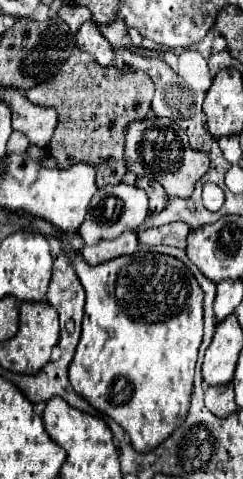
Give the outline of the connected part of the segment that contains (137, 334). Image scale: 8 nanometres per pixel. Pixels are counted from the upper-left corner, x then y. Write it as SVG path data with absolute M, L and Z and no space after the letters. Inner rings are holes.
M64 245L74 269L86 289L86 311L82 337L70 363L70 383L80 397L108 417L112 417L132 441L138 453L156 449L176 431L190 409L194 365L202 343L202 291L192 271L178 259L160 253L134 253L102 265L88 265L76 251Z

